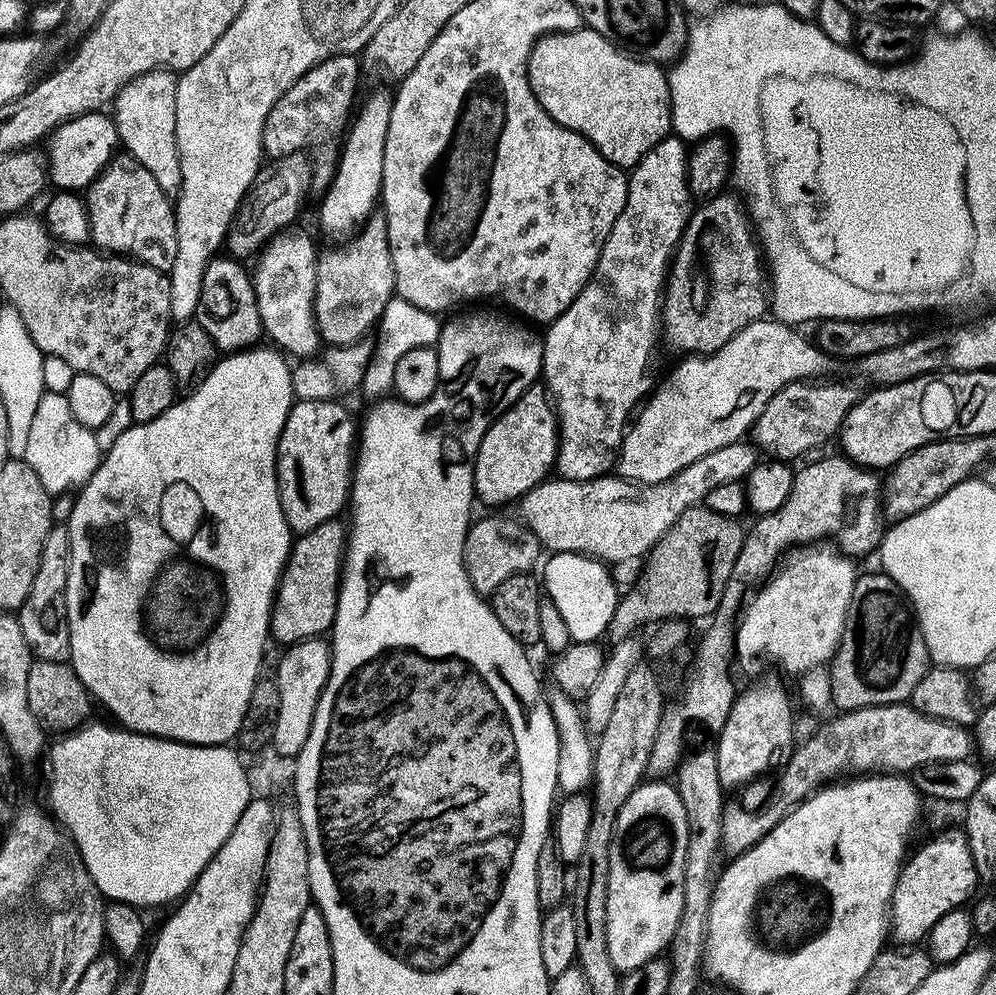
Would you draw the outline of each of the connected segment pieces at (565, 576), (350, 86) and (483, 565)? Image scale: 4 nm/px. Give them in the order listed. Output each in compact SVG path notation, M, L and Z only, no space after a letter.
M553 552L543 561L543 568L543 591L558 606L569 630L570 640L578 643L599 641L606 624L614 615L618 601L616 584L608 573L609 565L595 556L584 556L581 552Z
M355 55L331 56L315 64L274 102L274 110L270 110L266 118L263 151L267 155L269 152L272 158L303 152L310 149L311 144L326 139L331 132L343 133L353 111L352 99L360 78L361 61Z
M488 514L475 521L468 529L468 537L464 543L464 565L466 574L481 596L488 598L506 578L514 578L514 574L531 573L532 567L539 565L542 560L542 545L532 529L519 519L511 520L508 516Z

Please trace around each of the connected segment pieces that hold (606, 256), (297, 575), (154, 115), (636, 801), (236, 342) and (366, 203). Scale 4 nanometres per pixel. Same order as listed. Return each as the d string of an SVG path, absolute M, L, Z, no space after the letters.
M669 134L662 142L658 142L658 146L654 146L654 150L650 150L650 154L646 154L646 158L642 158L637 162L636 167L631 169L628 176L626 206L622 210L622 214L618 214L618 222L614 222L612 233L598 258L594 274L586 282L586 286L578 294L578 298L574 298L571 306L557 320L553 320L551 324L547 325L545 332L548 333L543 333L544 367L542 369L542 380L555 407L560 430L560 449L556 452L556 465L554 468L561 480L593 480L596 476L605 475L611 469L608 467L611 464L613 467L617 463L620 444L624 441L624 433L629 427L630 417L633 415L637 405L641 403L640 395L644 391L646 391L645 393L649 391L647 372L648 363L652 360L652 348L648 345L648 336L654 335L655 332L657 335L660 309L662 307L662 293L668 278L668 270L676 247L680 245L680 239L684 236L684 227L688 225L690 208L687 208L684 204L692 204L694 200L689 188L690 174L688 174L688 166L690 167L689 145L675 134Z
M337 518L322 522L322 526L314 526L314 530L301 532L295 537L288 560L284 564L284 572L280 575L280 583L276 585L276 599L272 601L272 617L268 623L270 636L280 646L291 646L300 640L309 640L315 636L323 637L331 629L336 617L336 603L340 593L340 570L346 547L346 524Z
M151 75L142 76L117 94L114 101L116 133L120 135L123 151L142 162L142 166L154 174L154 182L158 182L164 192L176 194L182 182L180 155L176 145L176 109L172 106L156 108L155 102L148 100L152 96L152 79Z
M656 778L641 782L634 790L634 794L630 794L630 798L626 798L622 810L618 810L618 818L612 835L612 845L610 846L610 882L606 894L606 946L610 950L610 962L614 962L617 972L623 974L641 968L646 962L657 959L663 953L660 951L671 942L676 927L685 919L682 914L682 906L684 905L684 871L686 870L687 857L688 819L686 818L686 806L682 802L682 798L676 793L675 787L671 783L661 782Z
M216 254L208 262L202 276L201 297L195 320L214 338L217 349L221 353L231 354L239 352L245 346L251 345L264 331L259 318L258 302L255 300L255 286L249 269L243 268L244 264L239 259L233 259L228 254Z
M391 91L374 93L365 102L360 113L359 110L355 113L343 137L344 149L340 152L340 161L336 164L336 172L334 168L331 173L330 183L327 185L328 193L320 204L320 224L328 236L351 237L364 221L373 215L375 208L372 207L375 204L377 207L382 186L382 158L386 154L386 130L390 126L392 98Z

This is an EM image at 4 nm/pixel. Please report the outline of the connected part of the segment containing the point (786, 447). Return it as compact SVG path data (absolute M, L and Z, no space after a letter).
M832 379L796 380L782 386L782 390L766 402L762 414L750 429L755 447L761 453L774 454L777 460L792 462L795 456L814 451L831 436L833 439L842 428L847 412L856 404L858 392L842 381Z

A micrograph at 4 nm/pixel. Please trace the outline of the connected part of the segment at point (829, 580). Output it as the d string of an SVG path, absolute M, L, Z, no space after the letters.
M804 546L785 555L771 577L755 589L757 592L753 594L752 601L750 596L734 624L734 656L737 661L760 660L765 656L766 659L780 664L781 670L792 676L798 675L799 672L807 674L831 661L848 621L848 607L852 601L854 586L858 582L858 572L856 576L857 561L853 557L845 556L839 550L831 552L824 547L828 546Z

